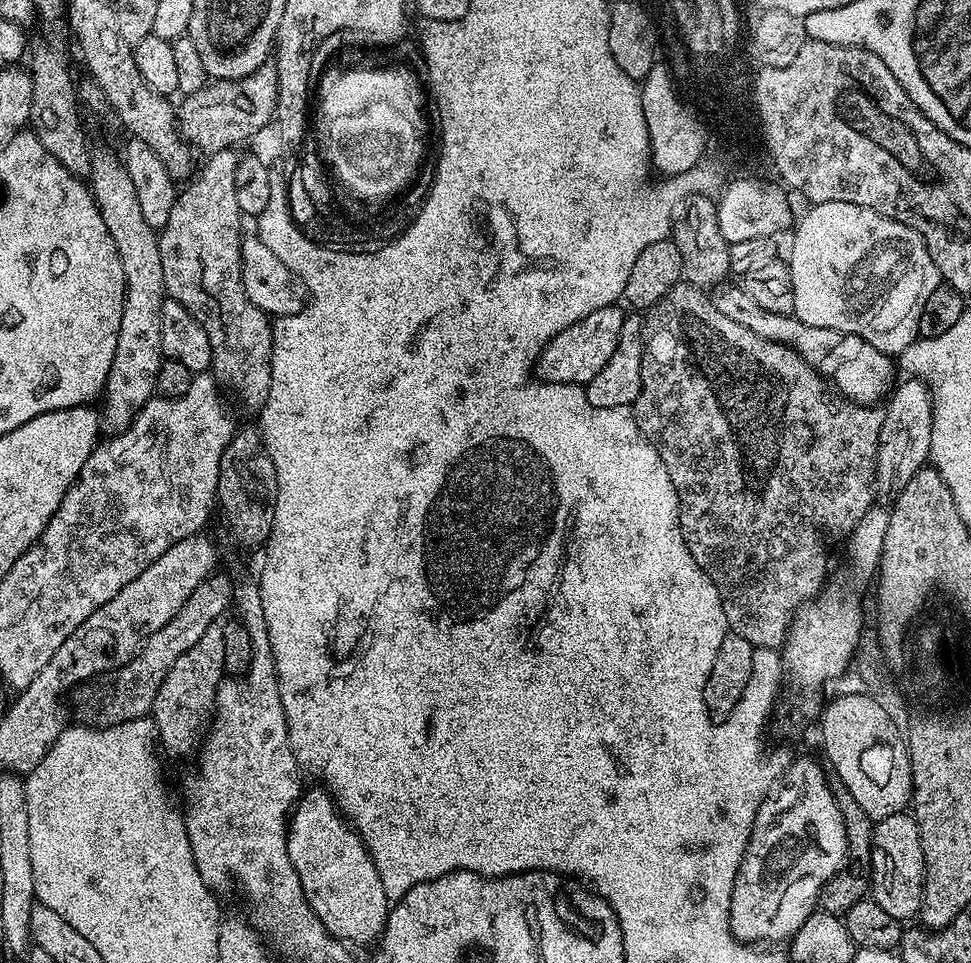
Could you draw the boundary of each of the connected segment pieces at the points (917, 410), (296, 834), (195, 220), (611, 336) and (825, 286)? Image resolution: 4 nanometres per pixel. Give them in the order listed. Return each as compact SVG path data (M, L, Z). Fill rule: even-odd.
M919 378L904 380L895 385L890 399L896 403L896 416L886 420L891 427L880 431L880 449L876 452L874 488L877 493L891 497L898 494L914 478L916 471L929 463L928 447L932 429L932 393L929 385Z
M323 787L320 788L314 789L313 792L305 791L290 813L288 857L302 882L304 897L308 899L308 904L325 930L335 940L341 942L353 940L356 944L371 945L379 941L380 933L384 931L384 923L388 921L390 901L364 840L346 819L343 811L330 799L329 793Z
M232 148L211 153L205 159L208 161L201 168L199 165L195 175L177 191L170 218L166 218L166 226L158 232L162 254L162 278L165 293L180 301L204 327L212 351L211 375L215 376L227 391L229 388L240 399L242 407L258 410L264 405L266 392L272 385L270 316L258 306L254 306L250 298L246 298L240 281L242 213L236 197L236 167L240 156L234 153Z
M607 304L595 308L586 318L571 324L562 330L541 350L540 359L536 361L535 371L541 381L549 384L579 384L588 385L596 377L598 370L606 366L610 354L614 352L618 338L624 325L625 309L616 304Z
M822 202L821 204L812 204L809 209L804 217L801 215L795 221L794 231L791 233L791 236L793 235L792 253L786 256L786 263L792 279L792 289L794 290L795 316L802 322L806 322L806 326L829 328L841 334L861 336L865 342L873 344L874 347L882 350L888 356L899 357L901 352L906 351L910 345L916 343L922 306L926 306L926 298L930 298L930 294L934 294L934 290L942 282L938 266L934 266L934 258L930 258L930 254L924 245L924 239L914 229L906 227L905 224L886 218L866 206L854 206L854 202Z

